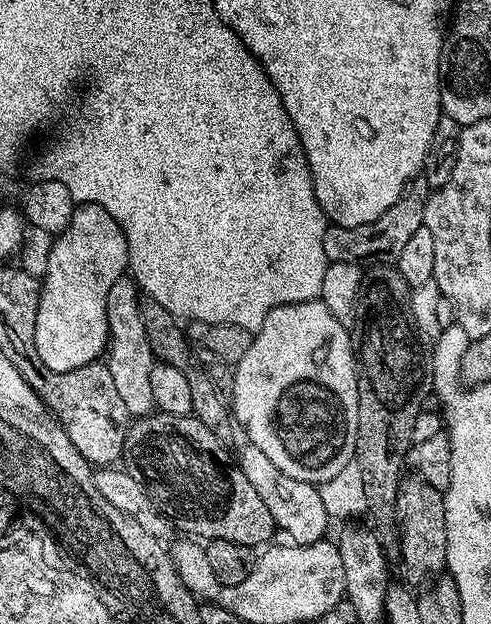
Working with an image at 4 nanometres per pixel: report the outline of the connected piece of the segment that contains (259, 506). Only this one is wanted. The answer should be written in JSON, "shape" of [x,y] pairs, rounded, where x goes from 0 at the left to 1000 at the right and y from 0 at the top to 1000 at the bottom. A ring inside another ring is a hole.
{"shape":[[[314,659],[310,663],[273,671],[263,683],[251,726],[253,755],[277,766],[291,785],[312,800],[312,809],[326,825],[336,827],[363,854],[411,867],[462,865],[487,869],[495,875],[521,880],[523,872],[540,875],[566,851],[552,830],[552,817],[536,806],[536,798],[519,792],[519,779],[503,772],[503,760],[483,745],[477,726],[458,720],[460,707],[413,676],[389,667],[358,667]]]}

